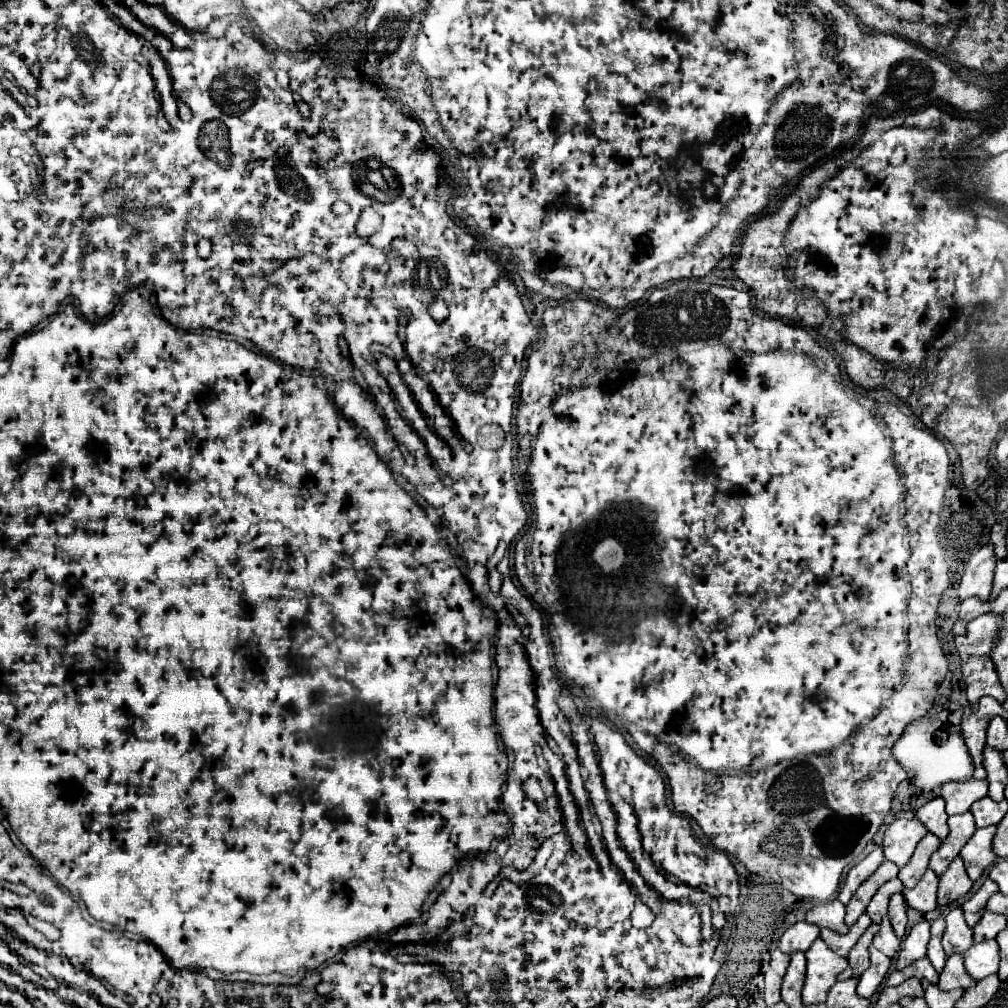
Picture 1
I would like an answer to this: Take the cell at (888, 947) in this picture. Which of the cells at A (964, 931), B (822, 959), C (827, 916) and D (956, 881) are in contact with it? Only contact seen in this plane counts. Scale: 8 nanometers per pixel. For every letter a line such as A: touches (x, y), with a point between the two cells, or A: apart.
A: apart
B: apart
C: apart
D: apart

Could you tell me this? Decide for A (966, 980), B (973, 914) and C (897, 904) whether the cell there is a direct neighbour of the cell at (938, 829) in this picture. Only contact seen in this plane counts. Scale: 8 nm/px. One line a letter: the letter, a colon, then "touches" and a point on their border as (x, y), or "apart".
A: apart
B: apart
C: apart

